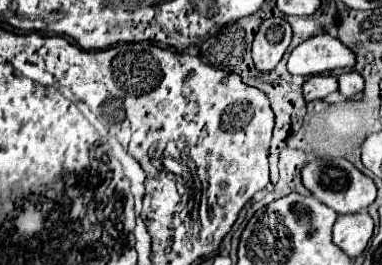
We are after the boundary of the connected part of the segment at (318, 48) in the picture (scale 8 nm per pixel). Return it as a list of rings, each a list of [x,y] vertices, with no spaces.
[[[322,33],[306,39],[290,53],[288,71],[292,75],[312,77],[332,69],[346,69],[354,63],[354,53],[340,39],[332,39],[328,33]]]

